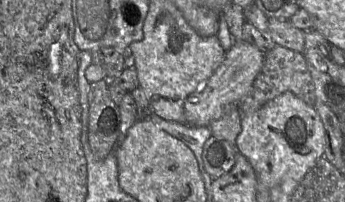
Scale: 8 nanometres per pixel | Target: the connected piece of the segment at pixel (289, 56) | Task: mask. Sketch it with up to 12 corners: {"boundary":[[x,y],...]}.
{"boundary":[[280,45],[237,106],[242,116],[285,92],[312,107],[314,82],[303,54]]}

